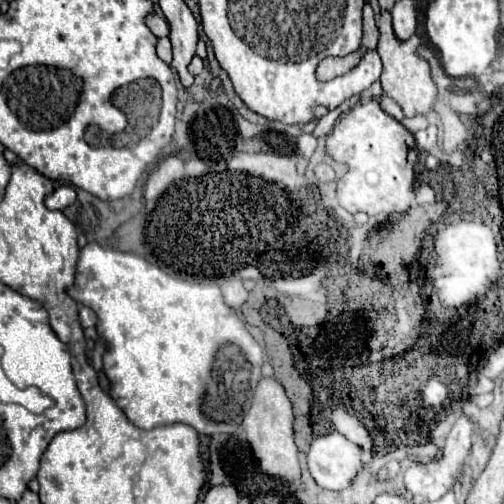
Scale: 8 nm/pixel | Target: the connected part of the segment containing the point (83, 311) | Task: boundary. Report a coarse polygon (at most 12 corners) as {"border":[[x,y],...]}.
{"border":[[89,307],[79,309],[79,321],[83,327],[95,327],[97,315]]}

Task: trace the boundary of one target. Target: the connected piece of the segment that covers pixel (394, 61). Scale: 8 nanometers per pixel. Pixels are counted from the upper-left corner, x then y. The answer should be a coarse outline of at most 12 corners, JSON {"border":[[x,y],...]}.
{"border":[[379,17],[383,93],[405,117],[433,109],[437,87],[417,41]]}

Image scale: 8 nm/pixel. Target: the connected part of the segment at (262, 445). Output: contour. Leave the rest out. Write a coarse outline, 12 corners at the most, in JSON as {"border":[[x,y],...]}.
{"border":[[263,377],[243,417],[259,469],[299,483],[293,405]]}

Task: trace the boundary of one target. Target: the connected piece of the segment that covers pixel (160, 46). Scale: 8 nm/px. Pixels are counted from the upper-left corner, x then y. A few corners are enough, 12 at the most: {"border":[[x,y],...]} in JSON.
{"border":[[169,37],[157,41],[157,55],[171,63],[171,43]]}

